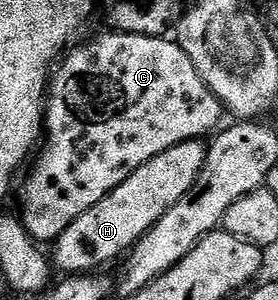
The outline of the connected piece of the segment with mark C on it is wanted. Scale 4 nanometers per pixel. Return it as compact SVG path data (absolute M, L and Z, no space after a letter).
M108 32L86 45L74 44L60 58L49 79L45 94L43 140L36 154L37 162L35 157L28 166L29 174L28 169L24 174L25 186L21 189L19 210L25 230L38 243L56 242L75 223L75 219L79 219L79 215L95 207L95 203L115 191L123 179L155 155L179 143L208 138L222 124L221 100L210 91L207 83L203 83L203 79L199 79L195 63L187 59L187 51L183 51L176 40L138 33Z

